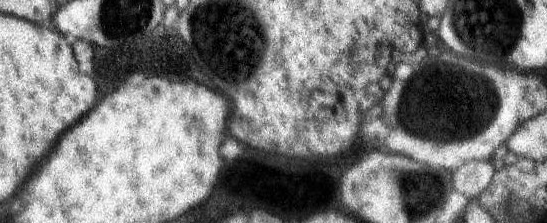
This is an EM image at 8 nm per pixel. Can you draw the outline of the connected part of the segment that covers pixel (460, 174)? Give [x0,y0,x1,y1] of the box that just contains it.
[451,160,495,201]

